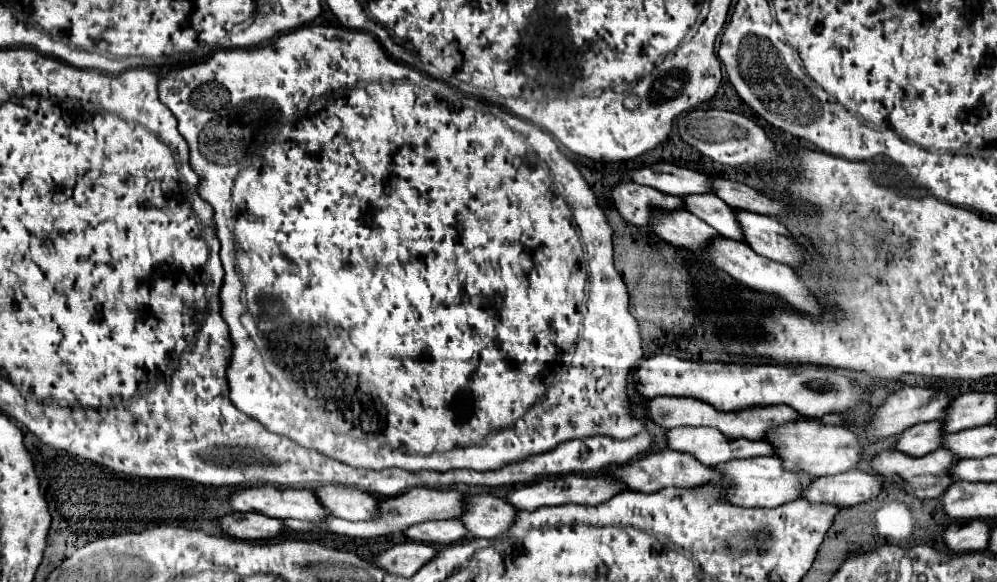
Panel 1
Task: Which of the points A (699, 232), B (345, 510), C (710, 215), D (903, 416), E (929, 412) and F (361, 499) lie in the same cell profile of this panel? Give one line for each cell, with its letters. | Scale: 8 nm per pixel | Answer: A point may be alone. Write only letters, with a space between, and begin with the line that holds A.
A
B F
C
D E

